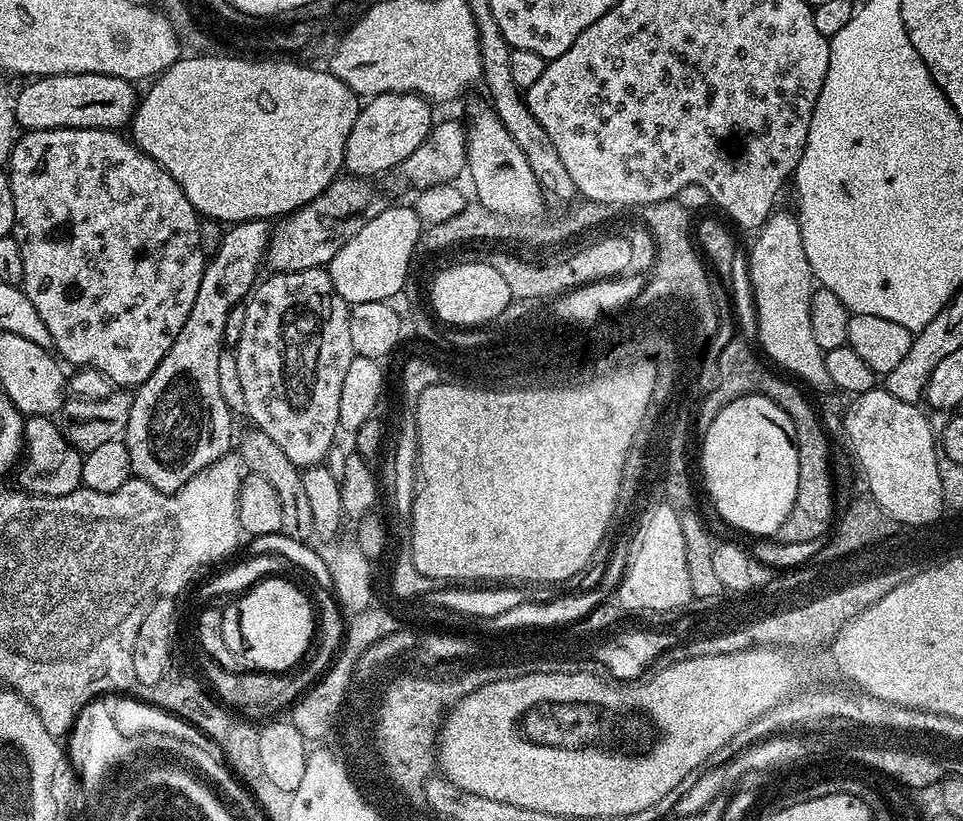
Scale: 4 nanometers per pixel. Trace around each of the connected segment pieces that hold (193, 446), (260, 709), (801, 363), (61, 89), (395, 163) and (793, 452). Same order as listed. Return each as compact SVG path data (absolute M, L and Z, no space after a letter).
M244 220L231 225L227 231L221 235L220 245L205 263L194 306L190 306L190 314L186 314L186 326L182 326L174 346L170 346L166 358L158 362L154 374L135 389L132 397L132 409L122 441L129 451L131 475L150 482L154 490L177 492L204 468L229 455L231 449L228 447L232 444L232 412L224 401L224 388L220 385L220 347L224 344L224 331L228 328L232 307L243 305L258 283L273 229L267 220Z
M317 587L316 596L314 592L314 598L316 601L316 608L318 611L316 621L316 631L313 637L312 653L305 661L302 667L299 667L296 671L287 673L270 673L262 672L259 670L244 670L239 672L226 671L221 668L215 661L208 657L201 657L199 671L203 676L203 679L207 682L207 685L213 690L213 693L217 696L217 699L229 709L232 709L235 713L238 713L241 717L248 720L257 720L256 718L264 718L263 720L275 717L276 714L282 710L287 711L294 702L296 702L300 695L302 695L310 686L318 681L321 675L326 672L332 661L336 657L342 641L345 636L346 618L343 611L338 604L335 595L325 587Z
M773 211L768 221L755 233L756 241L752 248L747 249L748 273L756 303L755 339L760 340L764 347L763 355L777 369L785 368L780 370L797 381L805 380L820 392L829 391L832 383L830 373L826 371L825 352L818 342L814 342L814 330L810 330L810 298L814 291L814 277L806 250L803 249L800 222L793 213L791 216L788 212L780 211Z
M97 72L86 74L54 74L53 76L37 76L29 79L28 84L19 93L15 93L16 123L21 129L33 132L34 130L46 130L47 128L110 128L120 130L131 125L132 116L138 107L138 92L134 89L133 81L114 78Z
M391 92L371 97L361 107L350 130L344 151L344 168L353 176L376 178L379 172L399 169L400 164L422 146L432 130L433 105L414 92Z
M740 396L734 402L730 402L718 413L710 428L702 433L703 448L700 452L698 464L704 467L704 484L708 487L708 496L712 499L712 504L716 507L716 512L728 524L733 524L736 528L741 528L744 532L749 532L752 538L772 538L777 535L779 528L787 521L788 515L795 509L796 495L798 494L798 450L794 439L794 422L773 400L765 396Z

